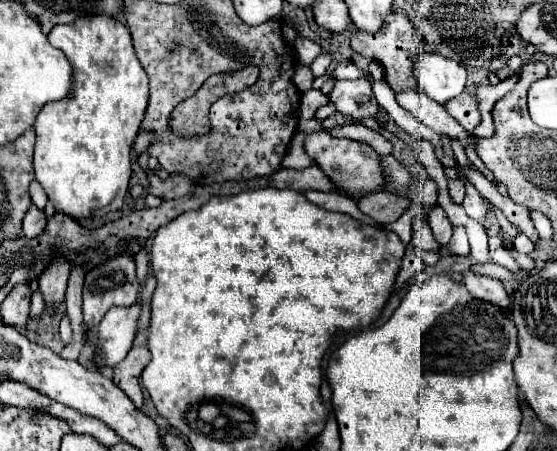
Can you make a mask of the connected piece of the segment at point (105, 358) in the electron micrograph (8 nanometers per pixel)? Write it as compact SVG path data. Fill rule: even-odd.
M139 305L113 307L105 313L103 321L97 327L101 357L95 359L95 365L99 369L115 367L119 361L123 361L135 339L137 317L139 317Z

